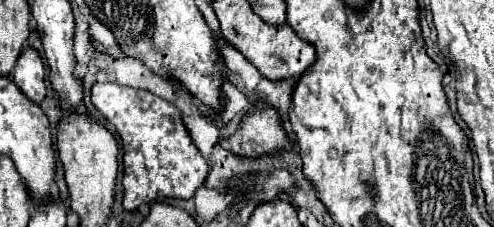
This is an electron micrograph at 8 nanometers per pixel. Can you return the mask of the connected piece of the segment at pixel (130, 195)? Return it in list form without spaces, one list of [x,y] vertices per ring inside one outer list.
[[[94,83],[92,87],[92,103],[94,107],[106,117],[110,125],[116,127],[120,139],[122,139],[122,149],[124,149],[124,201],[122,207],[126,211],[136,211],[142,203],[154,203],[158,199],[190,199],[196,189],[204,183],[208,175],[208,163],[198,151],[198,147],[192,143],[184,123],[182,123],[182,113],[170,105],[168,101],[152,95],[150,91],[144,89],[134,89],[134,87],[124,87],[118,83]]]

